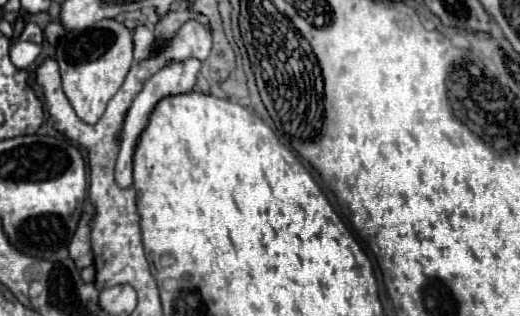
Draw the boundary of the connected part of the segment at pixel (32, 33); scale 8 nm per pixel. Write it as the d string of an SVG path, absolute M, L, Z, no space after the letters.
M29 22L21 34L21 40L27 40L27 42L35 42L35 44L43 44L43 32L37 24Z

